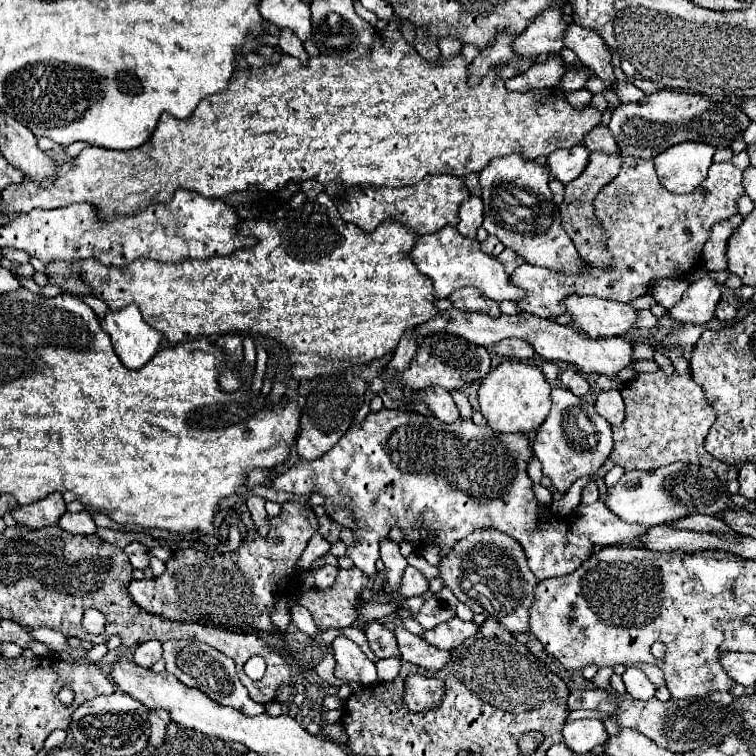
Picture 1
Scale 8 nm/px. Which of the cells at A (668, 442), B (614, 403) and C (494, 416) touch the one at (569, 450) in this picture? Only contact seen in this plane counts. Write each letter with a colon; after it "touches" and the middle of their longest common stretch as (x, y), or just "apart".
A: touches (613, 442)
B: touches (601, 416)
C: touches (548, 410)

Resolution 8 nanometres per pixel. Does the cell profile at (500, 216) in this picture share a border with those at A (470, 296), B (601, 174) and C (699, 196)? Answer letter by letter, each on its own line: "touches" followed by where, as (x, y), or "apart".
A: apart
B: touches (568, 236)
C: touches (556, 271)

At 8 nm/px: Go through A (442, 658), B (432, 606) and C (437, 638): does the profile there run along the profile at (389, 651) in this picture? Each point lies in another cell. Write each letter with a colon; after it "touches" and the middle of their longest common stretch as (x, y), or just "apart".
A: touches (398, 644)
B: apart
C: apart

